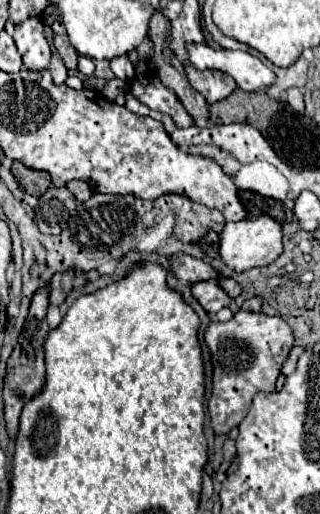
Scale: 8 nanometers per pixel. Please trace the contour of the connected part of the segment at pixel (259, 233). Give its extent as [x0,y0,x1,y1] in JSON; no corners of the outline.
[220,215,284,273]

